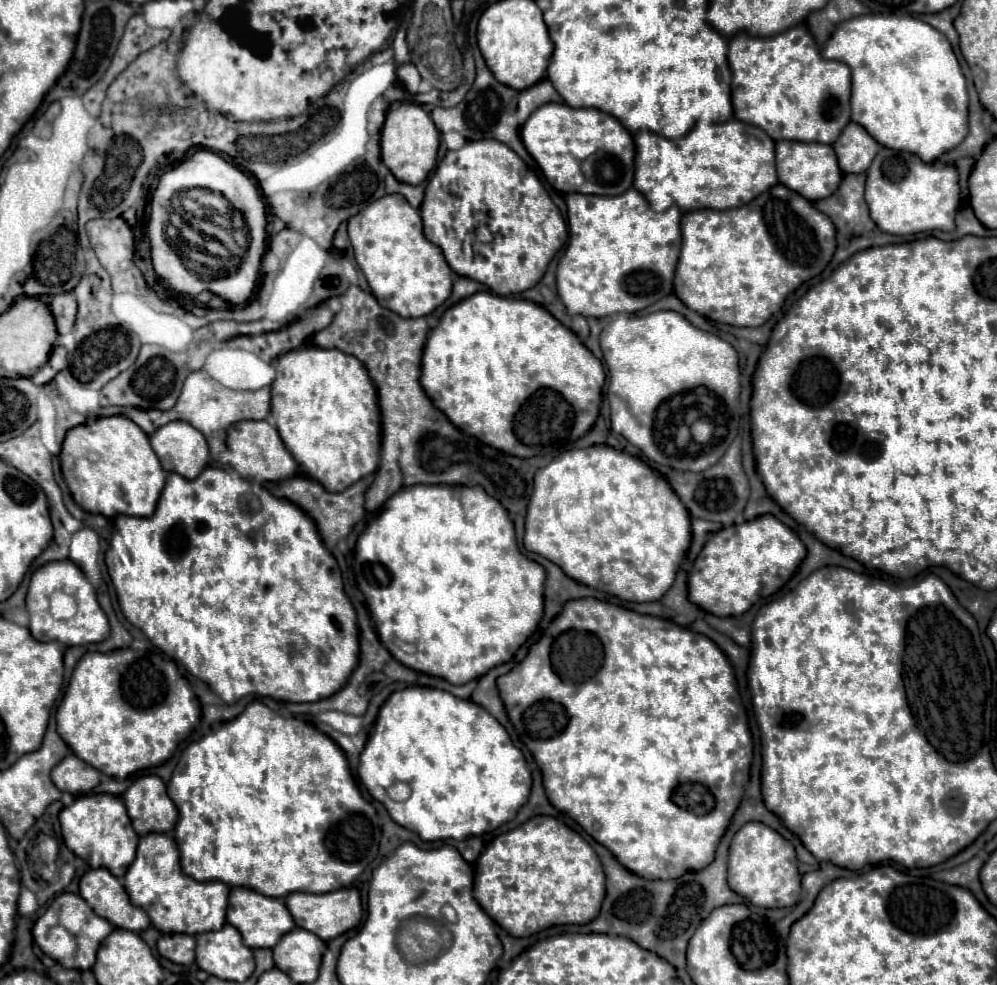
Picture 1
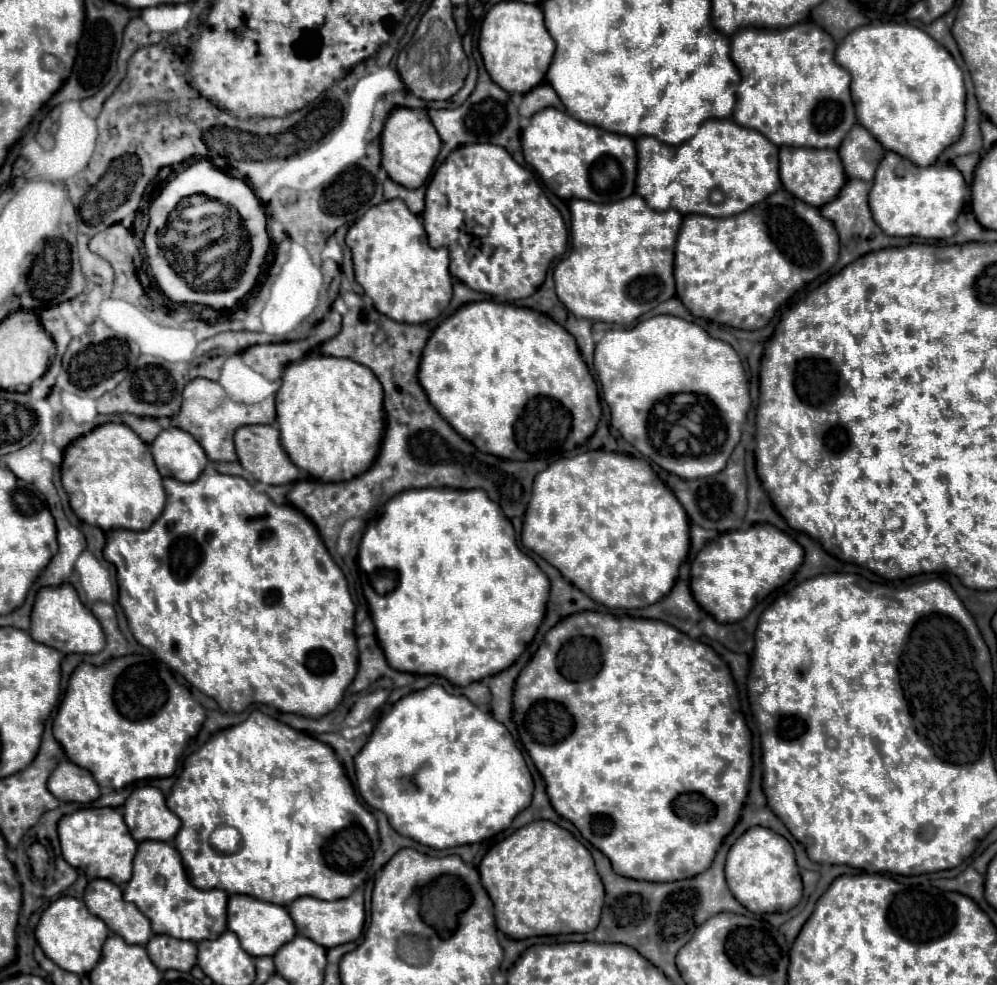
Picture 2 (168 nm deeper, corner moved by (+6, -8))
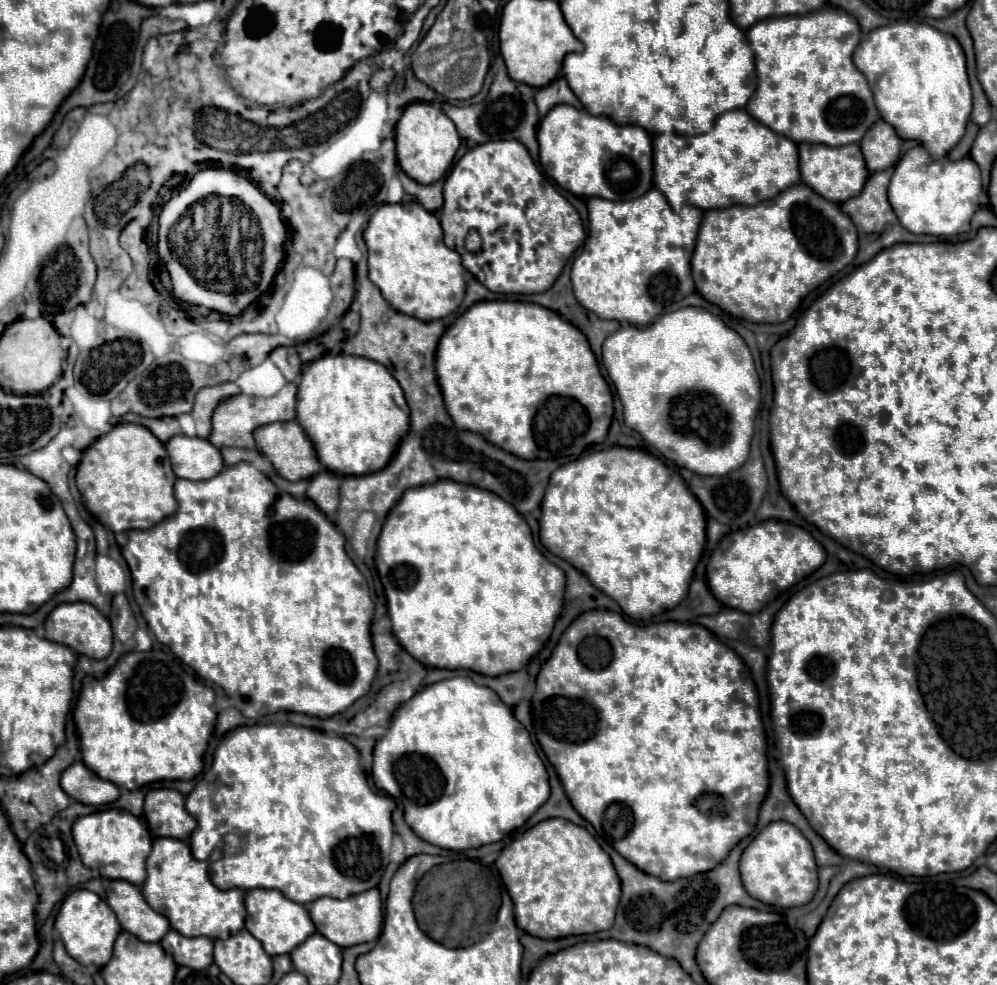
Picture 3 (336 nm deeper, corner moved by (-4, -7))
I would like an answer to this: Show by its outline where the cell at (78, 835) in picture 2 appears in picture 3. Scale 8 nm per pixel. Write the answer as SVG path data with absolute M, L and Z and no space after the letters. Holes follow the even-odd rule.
M126 809L96 811L78 817L72 827L80 859L88 869L98 871L106 879L124 879L134 885L142 885L146 879L146 857L152 849L152 837L144 823Z

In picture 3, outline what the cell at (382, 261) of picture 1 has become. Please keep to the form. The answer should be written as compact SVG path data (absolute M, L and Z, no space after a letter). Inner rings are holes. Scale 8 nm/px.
M408 201L408 205L382 205L370 217L364 241L368 247L370 281L382 291L382 297L396 311L420 321L434 321L460 307L466 293L462 257L444 245L438 217L426 211L420 203Z

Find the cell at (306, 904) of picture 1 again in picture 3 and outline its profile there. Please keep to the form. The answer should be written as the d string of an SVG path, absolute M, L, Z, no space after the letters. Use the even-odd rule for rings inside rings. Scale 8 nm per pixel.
M370 889L368 893L360 893L342 901L332 897L320 897L312 905L308 905L308 911L316 925L316 931L340 947L352 947L358 943L378 939L382 931L382 901L378 889Z

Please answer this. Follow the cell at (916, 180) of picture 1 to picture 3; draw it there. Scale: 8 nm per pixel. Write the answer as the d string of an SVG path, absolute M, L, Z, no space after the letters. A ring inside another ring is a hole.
M916 145L902 155L888 187L888 199L902 227L906 227L910 233L924 233L936 237L970 231L970 219L978 209L980 193L980 169L972 161L972 157L964 157L958 161L942 157L942 161L938 161L932 159L922 145Z

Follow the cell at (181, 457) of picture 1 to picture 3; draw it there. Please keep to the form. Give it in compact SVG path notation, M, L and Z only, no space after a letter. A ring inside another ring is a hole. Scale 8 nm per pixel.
M176 435L166 443L166 449L176 477L202 481L224 469L220 449L214 447L208 439Z

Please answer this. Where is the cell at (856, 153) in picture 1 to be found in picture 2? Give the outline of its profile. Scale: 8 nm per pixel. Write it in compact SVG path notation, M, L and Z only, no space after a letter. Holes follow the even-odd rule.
M856 124L838 148L844 172L848 178L872 180L878 162L884 156L884 148L872 138L872 134Z

